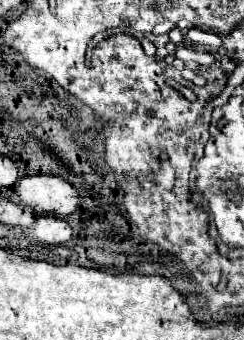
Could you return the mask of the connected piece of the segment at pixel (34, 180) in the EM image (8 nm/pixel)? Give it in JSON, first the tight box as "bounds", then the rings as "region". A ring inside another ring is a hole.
{"bounds":[18,175,78,217],"region":[[[30,175],[18,181],[18,197],[26,207],[32,207],[36,215],[66,217],[78,207],[76,189],[54,175]]]}

